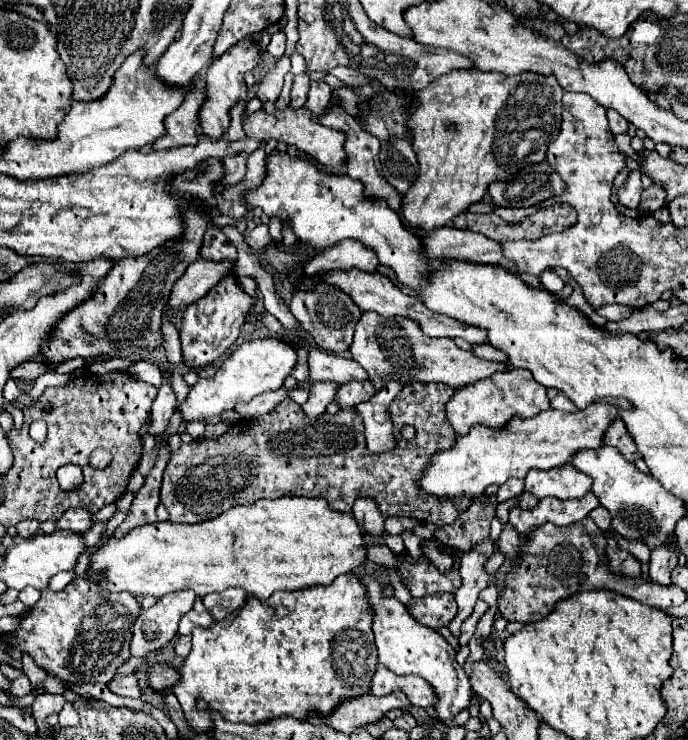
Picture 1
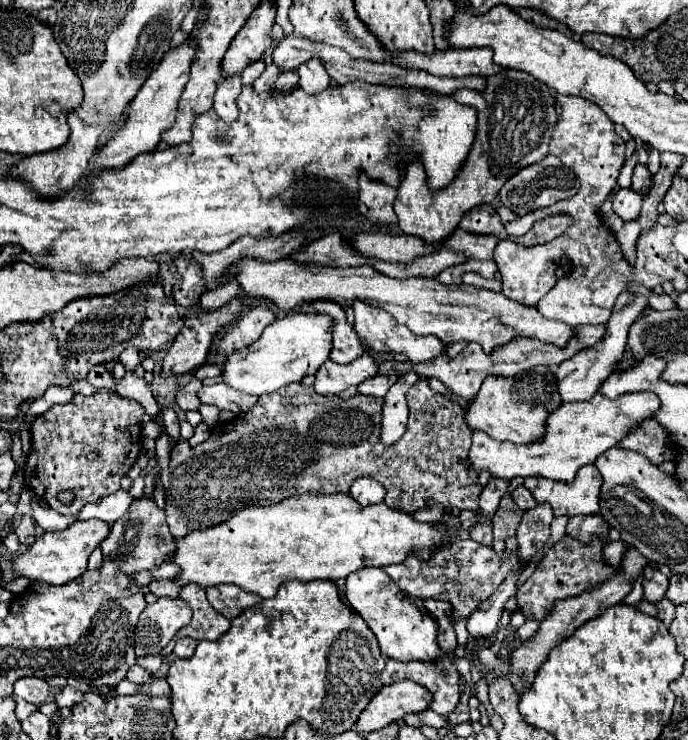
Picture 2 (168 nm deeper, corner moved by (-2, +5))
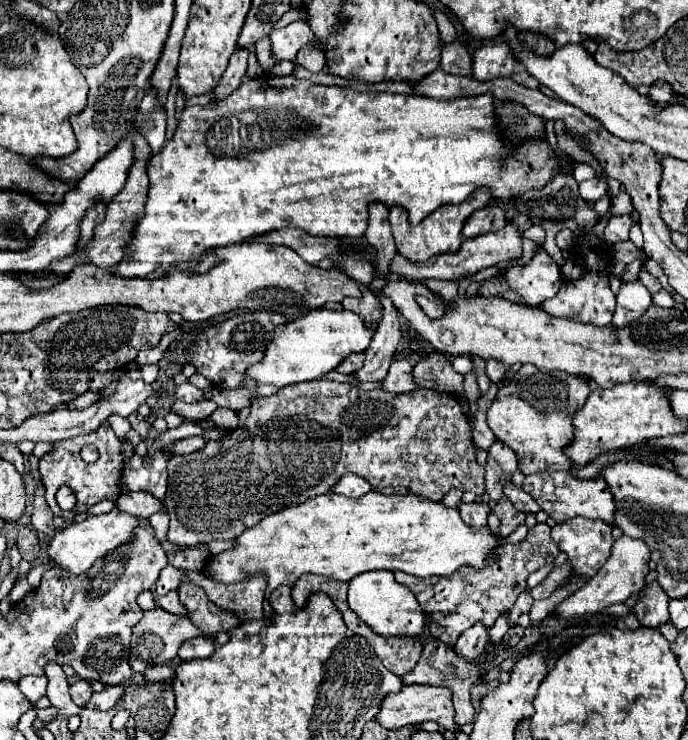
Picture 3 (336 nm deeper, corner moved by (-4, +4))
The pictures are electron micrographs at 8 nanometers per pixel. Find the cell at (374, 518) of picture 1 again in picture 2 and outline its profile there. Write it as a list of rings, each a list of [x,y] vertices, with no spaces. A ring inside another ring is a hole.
[[[358,478],[350,486],[348,494],[358,502],[358,504],[378,504],[384,500],[384,488],[376,480],[370,478]]]

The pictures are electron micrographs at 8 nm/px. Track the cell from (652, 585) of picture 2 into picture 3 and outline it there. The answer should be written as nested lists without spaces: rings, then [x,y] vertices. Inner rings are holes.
[[[658,581],[644,585],[644,589],[640,591],[640,597],[634,605],[634,613],[638,615],[640,625],[644,625],[644,627],[658,627],[658,625],[670,621],[668,595],[664,593],[664,589],[660,589]]]

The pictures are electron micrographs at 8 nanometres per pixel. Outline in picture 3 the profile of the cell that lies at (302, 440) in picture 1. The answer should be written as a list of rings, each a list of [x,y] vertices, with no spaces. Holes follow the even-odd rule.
[[[304,381],[280,389],[270,397],[252,401],[246,427],[236,427],[220,439],[210,439],[190,455],[174,455],[168,461],[168,491],[164,505],[170,515],[168,541],[198,545],[212,539],[234,541],[244,529],[284,507],[304,503],[330,493],[344,473],[356,473],[384,495],[418,495],[440,501],[450,489],[470,491],[482,497],[484,467],[476,463],[472,429],[462,413],[458,397],[434,389],[388,393],[382,389],[360,391],[350,383]]]

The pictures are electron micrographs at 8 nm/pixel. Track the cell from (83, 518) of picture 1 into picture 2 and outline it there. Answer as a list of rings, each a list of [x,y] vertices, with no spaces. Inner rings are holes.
[[[118,490],[116,494],[110,494],[94,504],[86,504],[82,508],[82,512],[78,514],[78,520],[88,520],[88,518],[98,518],[98,520],[104,520],[108,524],[116,522],[118,518],[122,518],[130,504],[134,502],[136,498],[130,494],[130,492],[124,492],[124,490]]]

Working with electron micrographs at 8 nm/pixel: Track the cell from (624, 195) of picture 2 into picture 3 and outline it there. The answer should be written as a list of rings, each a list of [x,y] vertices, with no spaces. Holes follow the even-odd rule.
[[[614,215],[606,229],[604,229],[604,239],[606,243],[616,243],[616,241],[626,241],[628,239],[628,231],[630,231],[632,219],[630,215]]]

